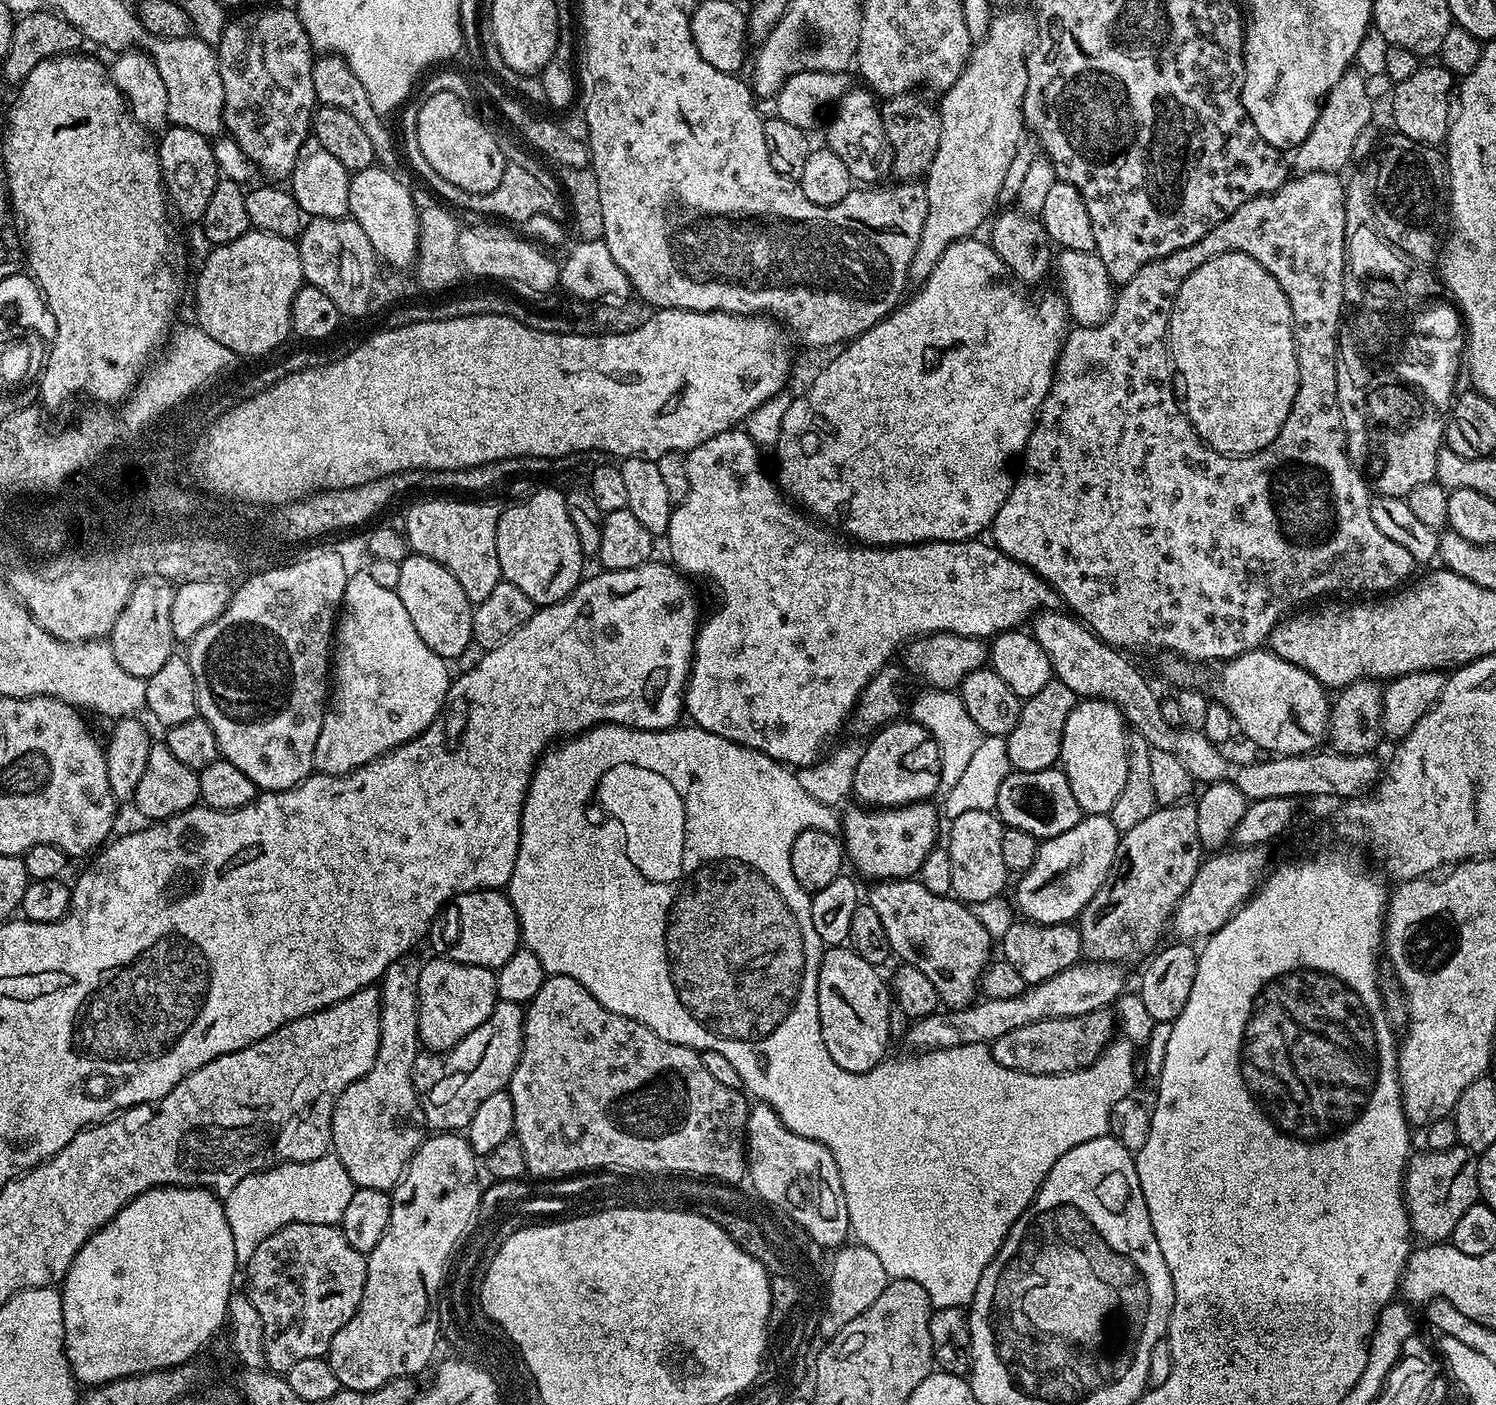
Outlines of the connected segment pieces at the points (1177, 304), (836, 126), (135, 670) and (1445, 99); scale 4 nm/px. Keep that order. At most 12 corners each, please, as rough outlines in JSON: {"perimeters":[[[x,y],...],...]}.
{"perimeters":[[[1227,252],[1182,282],[1168,347],[1185,416],[1260,452],[1297,394],[1285,291]],[[849,87],[826,147],[853,181],[876,186],[893,150],[877,97]],[[140,578],[110,633],[146,681],[174,654],[176,588]],[[1439,63],[1396,82],[1395,131],[1440,146],[1454,115],[1454,76]]]}

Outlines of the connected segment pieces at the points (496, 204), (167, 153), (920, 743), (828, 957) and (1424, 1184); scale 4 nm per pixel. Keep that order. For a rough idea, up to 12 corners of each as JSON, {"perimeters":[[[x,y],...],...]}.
{"perimeters":[[[408,140],[409,166],[445,205],[504,220],[559,221],[566,208],[530,169],[509,163],[486,194],[458,190]],[[172,126],[158,140],[167,199],[203,221],[222,178],[213,141]],[[897,718],[863,745],[850,792],[861,805],[927,801],[940,751]],[[851,946],[820,957],[818,1018],[830,1058],[869,1072],[889,1055],[894,1005]],[[1418,1152],[1404,1205],[1421,1241],[1444,1242],[1480,1195],[1477,1153]]]}

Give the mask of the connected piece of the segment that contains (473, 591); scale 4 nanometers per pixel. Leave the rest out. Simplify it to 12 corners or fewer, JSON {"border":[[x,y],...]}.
{"border":[[420,500],[409,549],[450,570],[473,605],[501,582],[499,507]]}

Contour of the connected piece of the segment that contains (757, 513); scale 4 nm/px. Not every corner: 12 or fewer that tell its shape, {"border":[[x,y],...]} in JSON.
{"border":[[743,430],[671,563],[720,591],[684,712],[793,769],[896,647],[1058,597],[985,542],[861,546]]}

